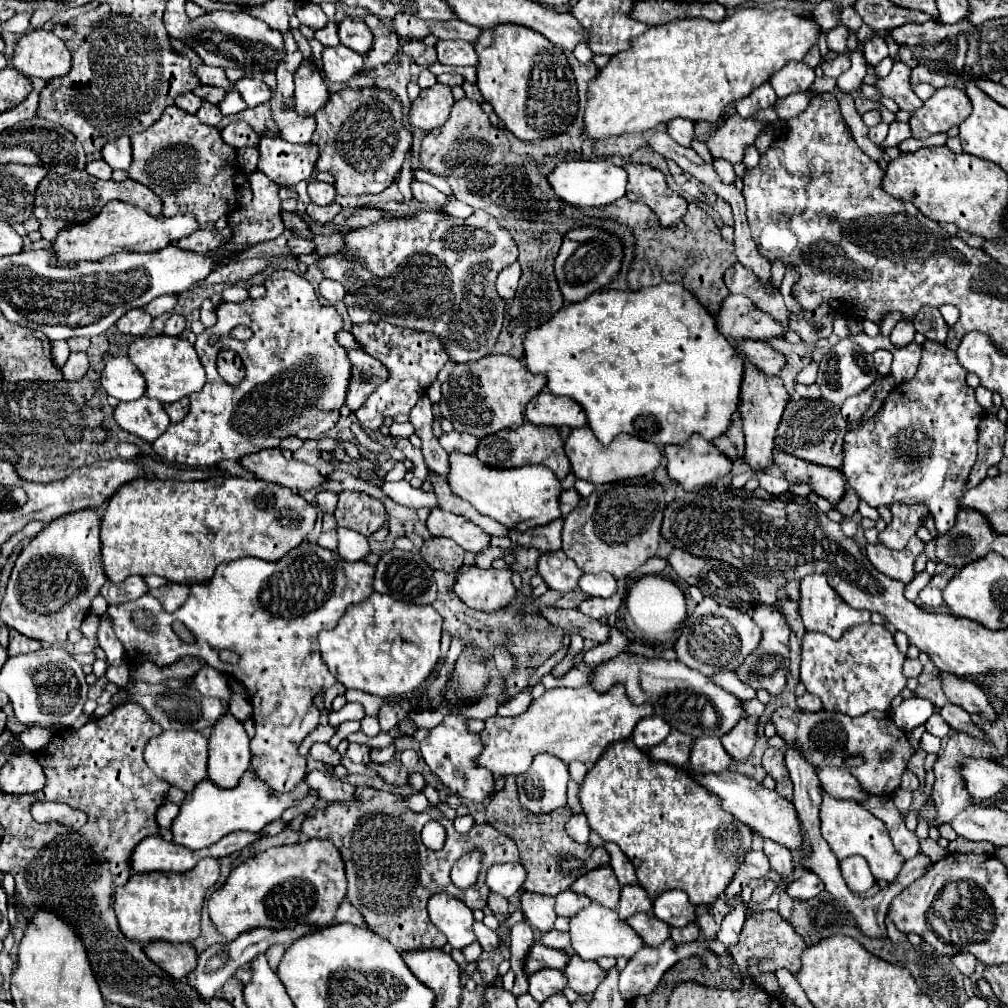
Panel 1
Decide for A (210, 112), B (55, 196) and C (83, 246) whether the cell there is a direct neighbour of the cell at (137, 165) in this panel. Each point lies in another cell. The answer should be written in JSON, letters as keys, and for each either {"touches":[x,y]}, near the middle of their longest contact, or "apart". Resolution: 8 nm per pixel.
{"A":{"touches":[204,123]},"B":{"touches":[151,190]},"C":{"touches":[183,212]}}

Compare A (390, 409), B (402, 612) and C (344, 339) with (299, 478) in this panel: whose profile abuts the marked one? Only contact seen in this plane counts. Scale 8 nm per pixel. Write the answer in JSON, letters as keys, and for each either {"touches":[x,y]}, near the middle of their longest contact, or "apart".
{"A":"apart","B":"apart","C":"apart"}

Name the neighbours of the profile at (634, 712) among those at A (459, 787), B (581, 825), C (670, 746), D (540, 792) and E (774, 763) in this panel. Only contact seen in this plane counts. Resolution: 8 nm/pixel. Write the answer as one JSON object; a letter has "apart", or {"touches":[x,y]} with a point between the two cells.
{"A":{"touches":[480,756]},"B":"apart","C":"apart","D":{"touches":[541,753]},"E":"apart"}

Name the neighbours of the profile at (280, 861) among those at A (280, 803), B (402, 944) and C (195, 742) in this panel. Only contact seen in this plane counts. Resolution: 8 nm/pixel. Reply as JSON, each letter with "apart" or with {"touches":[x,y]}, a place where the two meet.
{"A":"apart","B":{"touches":[340,857]},"C":"apart"}

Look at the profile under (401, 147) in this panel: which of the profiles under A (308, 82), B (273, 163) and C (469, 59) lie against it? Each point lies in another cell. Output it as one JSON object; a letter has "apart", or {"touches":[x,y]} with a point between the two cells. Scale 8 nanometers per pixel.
{"A":{"touches":[322,106]},"B":{"touches":[318,154]},"C":"apart"}

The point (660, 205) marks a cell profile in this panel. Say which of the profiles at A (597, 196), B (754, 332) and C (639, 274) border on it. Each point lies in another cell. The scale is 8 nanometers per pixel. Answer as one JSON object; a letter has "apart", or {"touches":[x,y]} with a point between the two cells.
{"A":{"touches":[626,179]},"B":"apart","C":{"touches":[655,215]}}

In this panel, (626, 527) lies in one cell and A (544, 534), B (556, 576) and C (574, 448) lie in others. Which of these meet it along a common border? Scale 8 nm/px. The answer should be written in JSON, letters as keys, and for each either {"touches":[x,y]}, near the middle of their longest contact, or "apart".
{"A":{"touches":[561,534]},"B":{"touches":[572,559]},"C":{"touches":[623,479]}}

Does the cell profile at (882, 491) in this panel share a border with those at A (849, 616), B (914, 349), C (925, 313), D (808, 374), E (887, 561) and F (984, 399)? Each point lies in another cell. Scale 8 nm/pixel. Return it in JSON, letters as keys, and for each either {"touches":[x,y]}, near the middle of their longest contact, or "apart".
{"A":"apart","B":{"touches":[917,367]},"C":{"touches":[935,341]},"D":"apart","E":"apart","F":{"touches":[977,401]}}

